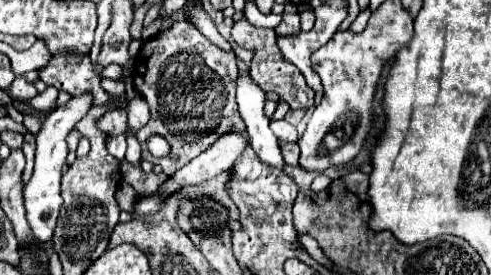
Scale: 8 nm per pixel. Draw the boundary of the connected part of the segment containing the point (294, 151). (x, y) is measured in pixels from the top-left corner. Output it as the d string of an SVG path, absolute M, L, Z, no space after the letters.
M279 141L279 147L283 149L285 163L297 165L297 161L299 161L299 145L297 143L289 143L289 141Z

